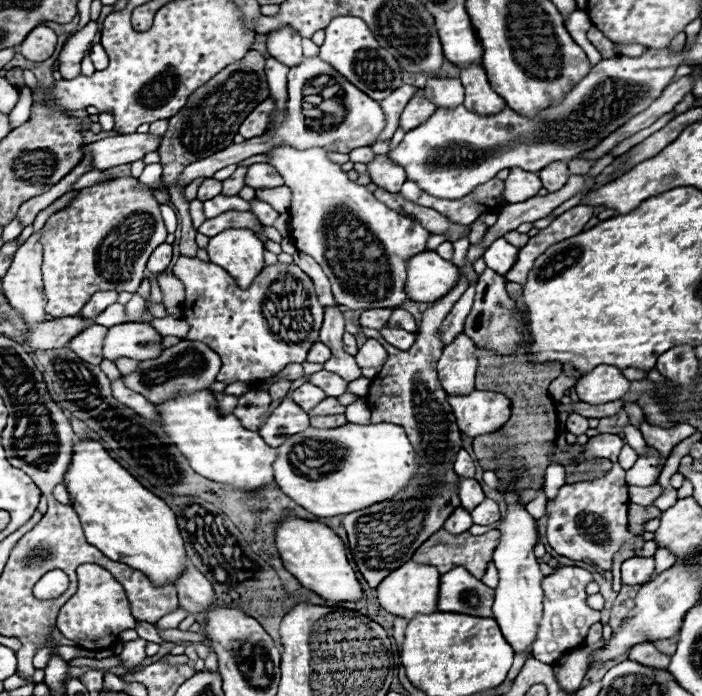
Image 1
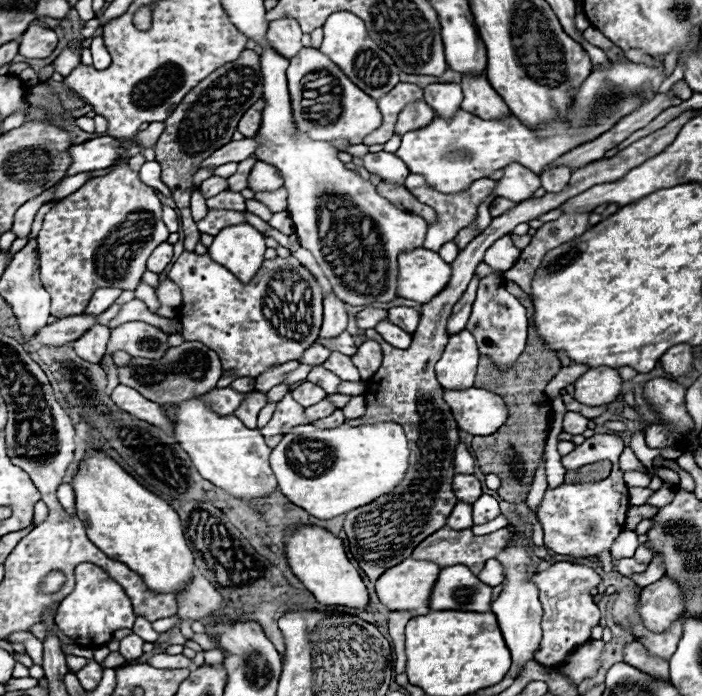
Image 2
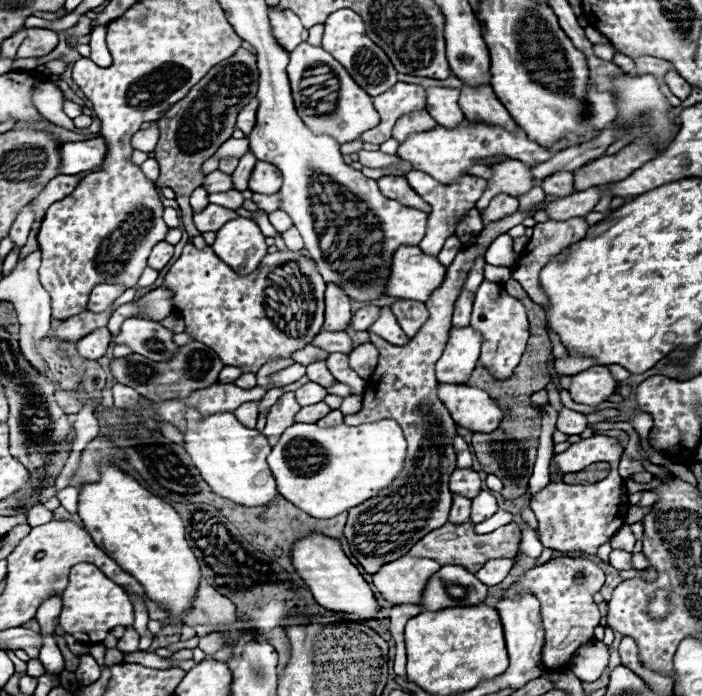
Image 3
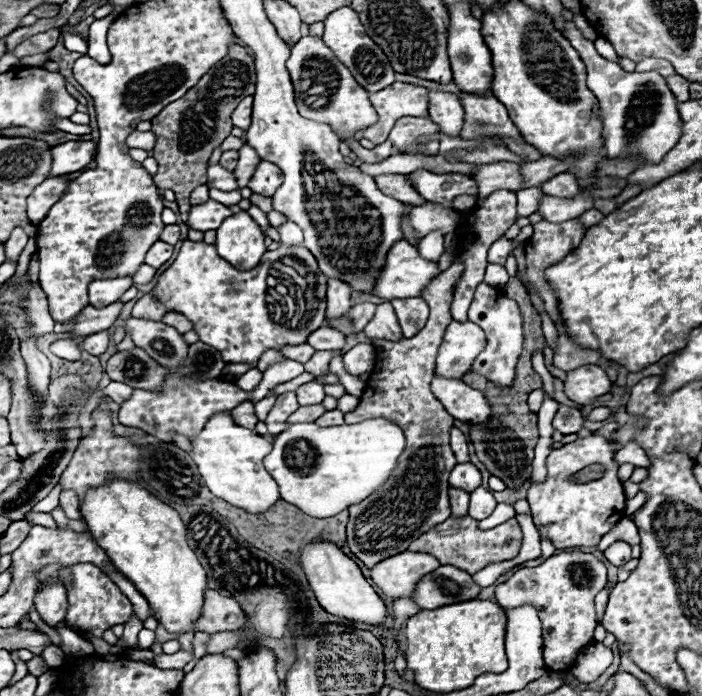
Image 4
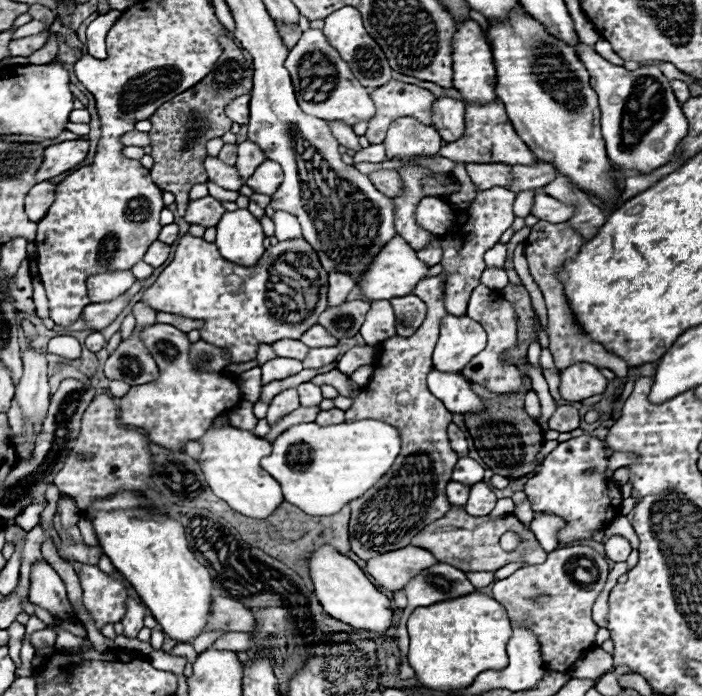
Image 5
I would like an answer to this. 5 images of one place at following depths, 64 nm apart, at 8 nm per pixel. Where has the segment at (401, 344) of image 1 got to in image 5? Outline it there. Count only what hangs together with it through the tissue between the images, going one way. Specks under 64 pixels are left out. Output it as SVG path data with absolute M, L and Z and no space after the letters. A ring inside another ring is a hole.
M388 300L370 302L370 310L360 328L360 334L364 336L368 346L380 344L382 340L386 340L386 336L396 336L394 312L392 312L392 306Z

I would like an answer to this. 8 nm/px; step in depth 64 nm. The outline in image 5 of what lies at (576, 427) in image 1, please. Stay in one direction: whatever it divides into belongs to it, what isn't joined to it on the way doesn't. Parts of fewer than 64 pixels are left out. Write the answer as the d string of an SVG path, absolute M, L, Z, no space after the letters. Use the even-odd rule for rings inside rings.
M558 406L548 420L548 426L558 432L572 432L578 428L578 424L580 424L580 414L574 406Z

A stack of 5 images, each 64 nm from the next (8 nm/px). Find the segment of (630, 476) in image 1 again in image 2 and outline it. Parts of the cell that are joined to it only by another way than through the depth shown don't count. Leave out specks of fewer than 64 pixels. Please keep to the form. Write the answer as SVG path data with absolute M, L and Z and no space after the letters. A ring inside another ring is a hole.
M626 472L624 480L628 486L648 486L650 484L650 472Z

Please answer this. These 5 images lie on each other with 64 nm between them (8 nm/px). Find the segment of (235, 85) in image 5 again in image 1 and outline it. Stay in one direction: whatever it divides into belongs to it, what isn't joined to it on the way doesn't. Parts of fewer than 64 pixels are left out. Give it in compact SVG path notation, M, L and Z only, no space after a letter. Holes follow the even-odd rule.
M256 50L246 52L246 56L226 68L222 68L216 76L212 76L206 84L202 84L198 90L194 90L186 102L186 106L170 118L168 132L162 136L162 142L158 146L160 164L164 168L162 180L168 184L168 194L174 206L180 212L182 218L182 242L180 252L182 256L196 256L196 230L192 226L188 200L184 198L184 186L174 184L174 180L182 174L182 170L192 164L194 160L202 160L226 146L232 144L232 138L238 134L240 122L262 102L268 98L266 88L266 76L264 76L264 56ZM214 136L214 146L212 146ZM214 150L214 152L212 152Z

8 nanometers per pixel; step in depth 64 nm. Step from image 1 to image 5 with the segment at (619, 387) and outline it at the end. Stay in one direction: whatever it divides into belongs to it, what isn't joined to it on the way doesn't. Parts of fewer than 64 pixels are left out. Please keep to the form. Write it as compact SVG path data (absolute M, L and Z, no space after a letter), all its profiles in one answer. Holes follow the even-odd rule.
M578 362L560 370L560 396L568 402L582 402L584 398L602 394L608 380L592 364Z

